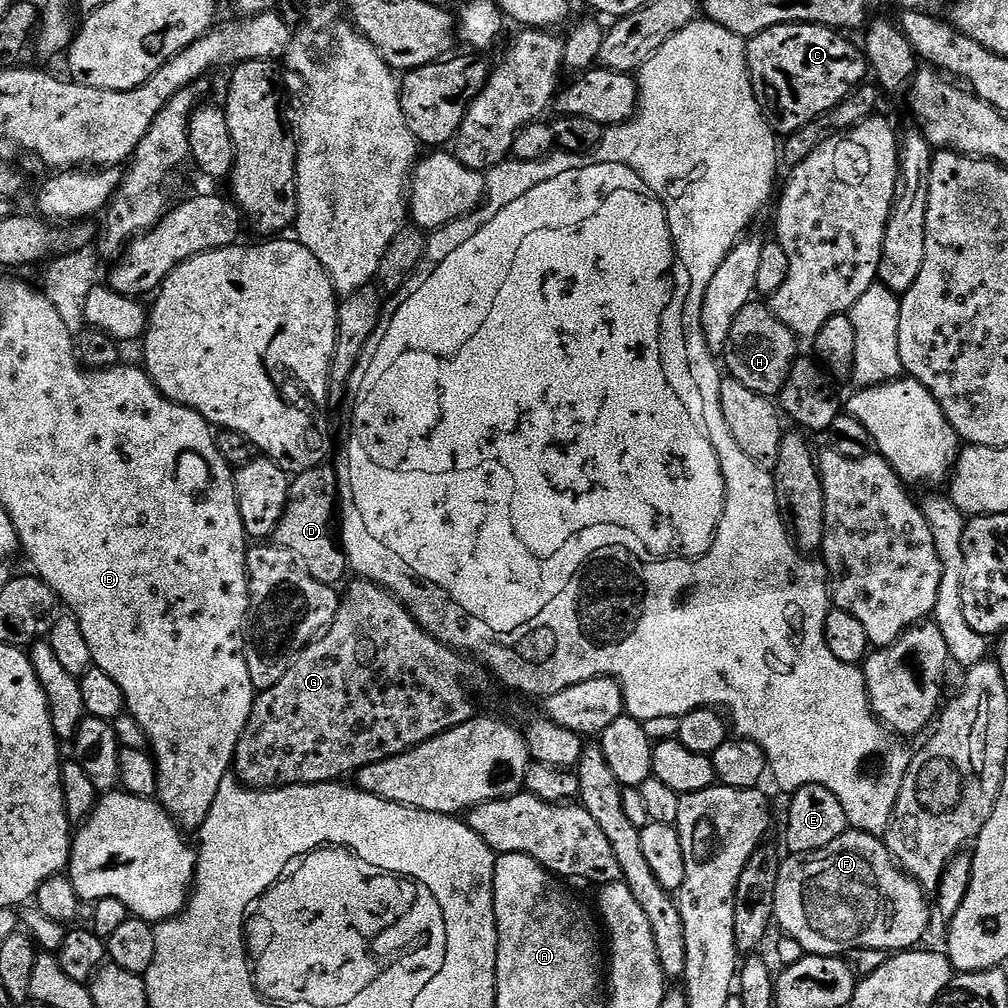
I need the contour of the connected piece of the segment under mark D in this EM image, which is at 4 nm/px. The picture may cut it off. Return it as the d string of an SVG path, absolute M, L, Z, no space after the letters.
M321 466L295 473L288 485L286 510L276 527L274 544L294 554L296 561L310 574L310 578L314 578L314 582L329 586L345 583L344 575L349 575L350 569L348 556L338 539L338 481L335 467Z

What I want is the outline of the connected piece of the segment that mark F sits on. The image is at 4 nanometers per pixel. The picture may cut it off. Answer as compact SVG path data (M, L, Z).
M855 830L842 833L830 846L817 852L789 855L778 870L774 910L775 923L784 931L781 933L789 940L796 940L805 953L813 956L843 957L844 948L873 948L888 954L912 950L921 943L919 940L928 932L928 923L934 919L929 897L893 860L887 843L879 835Z

